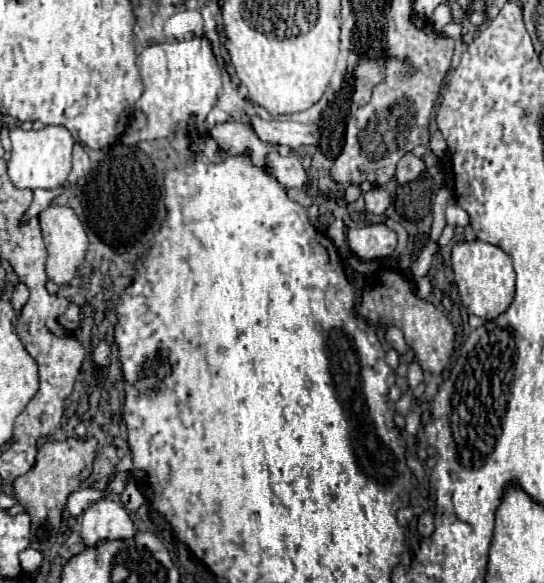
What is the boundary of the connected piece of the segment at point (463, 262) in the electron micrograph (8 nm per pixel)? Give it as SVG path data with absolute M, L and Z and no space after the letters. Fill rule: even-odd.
M481 240L457 242L451 251L451 267L459 298L469 314L493 320L507 310L515 294L515 272L511 258L501 248Z

